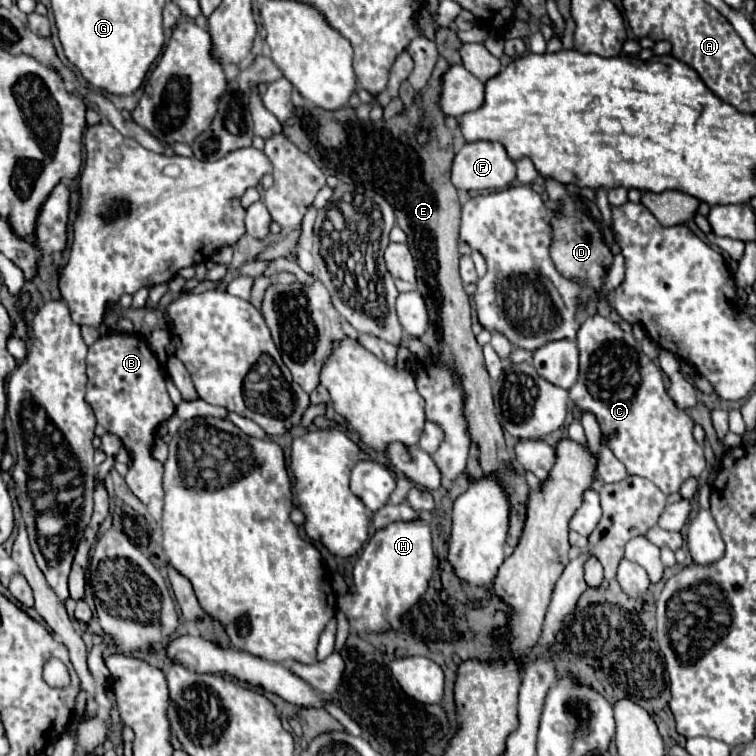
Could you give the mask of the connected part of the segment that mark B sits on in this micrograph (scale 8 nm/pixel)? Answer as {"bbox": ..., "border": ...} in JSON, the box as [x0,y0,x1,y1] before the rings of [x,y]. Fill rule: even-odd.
{"bbox":[86,333,176,503],"border":[[[110,333],[102,335],[88,347],[86,365],[86,401],[92,407],[98,425],[102,425],[108,433],[118,435],[132,455],[132,465],[126,473],[126,483],[130,491],[142,503],[148,503],[150,497],[164,497],[164,465],[152,457],[152,443],[156,427],[162,421],[170,419],[176,407],[168,397],[160,363],[156,361],[148,343],[136,333]]]}

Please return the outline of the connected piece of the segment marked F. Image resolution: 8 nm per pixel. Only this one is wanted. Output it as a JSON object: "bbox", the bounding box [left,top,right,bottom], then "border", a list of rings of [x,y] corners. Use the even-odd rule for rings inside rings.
{"bbox":[452,141,516,191],"border":[[[472,141],[464,143],[454,157],[452,165],[452,183],[456,189],[466,191],[484,191],[484,189],[504,189],[516,179],[516,163],[508,157],[502,143],[494,141]]]}

